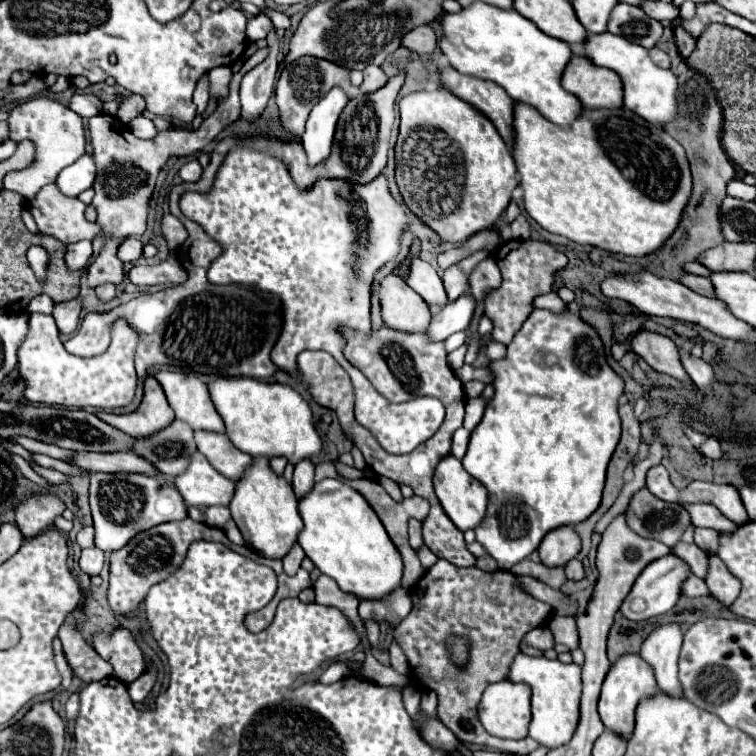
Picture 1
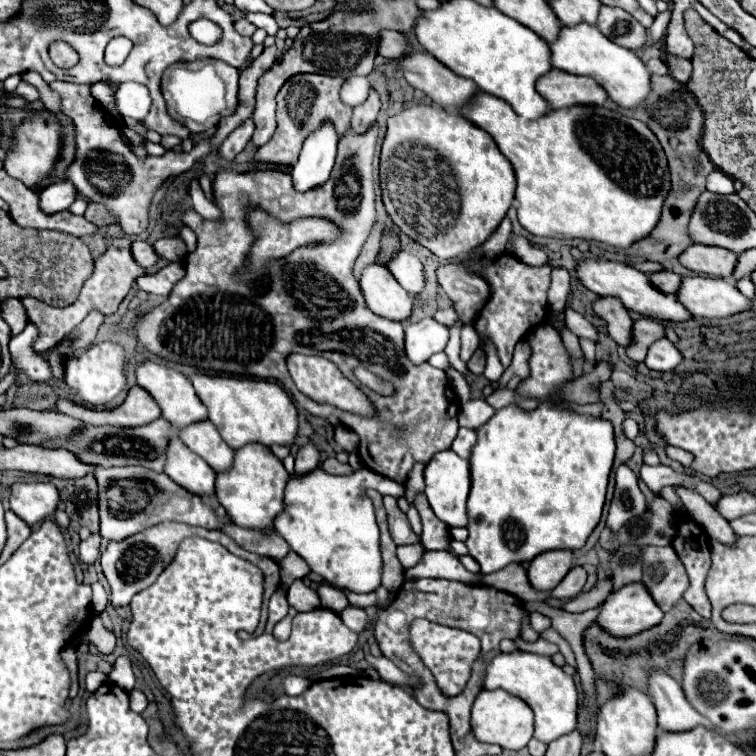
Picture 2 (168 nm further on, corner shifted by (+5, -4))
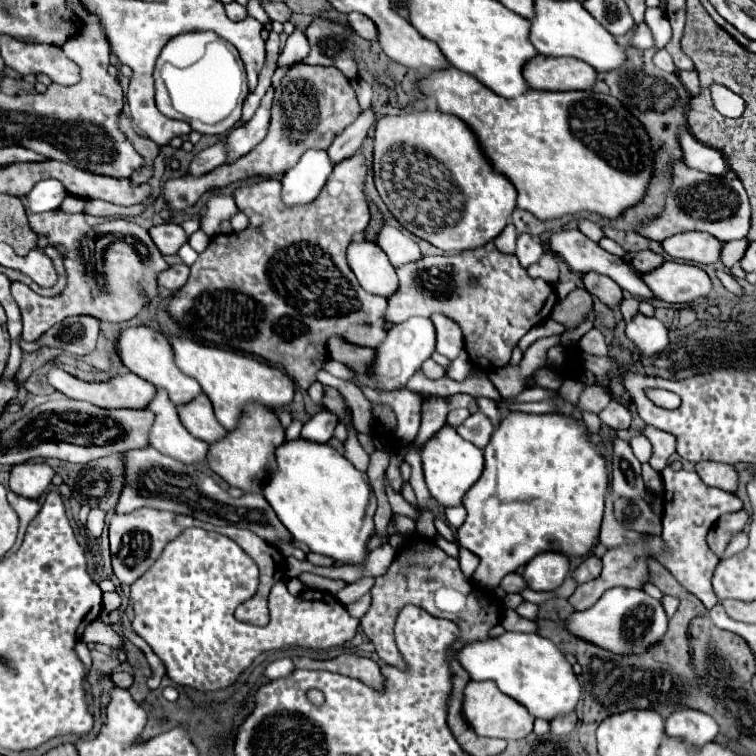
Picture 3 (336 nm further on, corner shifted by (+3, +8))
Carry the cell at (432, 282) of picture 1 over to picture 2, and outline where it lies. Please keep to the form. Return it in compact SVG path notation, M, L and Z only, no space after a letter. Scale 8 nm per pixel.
M400 250L388 260L386 266L406 292L420 294L424 290L424 270L422 262L416 256Z

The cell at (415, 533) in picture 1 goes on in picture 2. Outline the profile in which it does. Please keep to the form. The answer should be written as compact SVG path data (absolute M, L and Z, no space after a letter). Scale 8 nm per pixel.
M384 496L384 508L388 512L388 526L390 526L390 536L396 544L418 544L420 538L412 532L410 522L406 514L400 512L398 504L394 498Z

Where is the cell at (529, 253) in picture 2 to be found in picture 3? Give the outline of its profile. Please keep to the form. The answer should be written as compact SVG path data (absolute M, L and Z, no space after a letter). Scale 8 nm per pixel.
M544 250L542 258L538 262L534 262L532 266L528 266L528 272L530 272L530 276L540 276L548 284L556 286L558 284L558 260L556 260L554 252Z

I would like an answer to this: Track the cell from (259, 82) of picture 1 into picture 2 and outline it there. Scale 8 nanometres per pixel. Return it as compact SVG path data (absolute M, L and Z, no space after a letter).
M252 120L244 122L240 128L236 128L236 132L232 132L232 134L222 142L222 146L220 146L220 150L218 150L220 158L224 158L224 160L234 160L234 158L244 150L244 146L250 142L252 132L254 132L254 122L252 122Z

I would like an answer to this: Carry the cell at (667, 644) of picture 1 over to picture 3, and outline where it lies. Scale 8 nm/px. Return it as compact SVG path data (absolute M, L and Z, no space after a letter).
M680 708L666 718L666 734L702 746L716 738L718 724L712 716L706 716L704 712L698 712L694 708Z

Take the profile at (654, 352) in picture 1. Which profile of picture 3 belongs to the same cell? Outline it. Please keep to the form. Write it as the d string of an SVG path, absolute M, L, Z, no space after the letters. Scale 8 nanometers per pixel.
M596 272L584 274L584 286L594 298L598 298L602 304L606 304L610 308L620 306L622 300L624 300L622 288L614 280L610 280L602 274L596 274Z

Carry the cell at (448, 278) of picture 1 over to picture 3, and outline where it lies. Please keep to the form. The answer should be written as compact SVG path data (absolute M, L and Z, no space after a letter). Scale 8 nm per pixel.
M432 314L432 320L436 326L436 352L444 354L448 360L454 360L460 348L464 348L462 330L454 324L454 320L442 314Z

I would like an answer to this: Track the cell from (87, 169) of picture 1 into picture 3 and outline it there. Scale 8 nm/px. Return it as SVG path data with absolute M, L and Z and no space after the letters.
M42 180L38 182L28 194L28 206L32 212L48 212L60 208L62 200L66 198L66 188L60 180Z

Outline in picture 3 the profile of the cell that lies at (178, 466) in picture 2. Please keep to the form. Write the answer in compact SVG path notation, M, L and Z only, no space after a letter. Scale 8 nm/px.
M158 388L156 398L148 406L154 414L154 426L150 430L150 446L156 448L158 452L182 460L184 464L198 464L206 460L208 454L208 444L194 438L178 418L178 412L174 404L170 402L166 390Z

